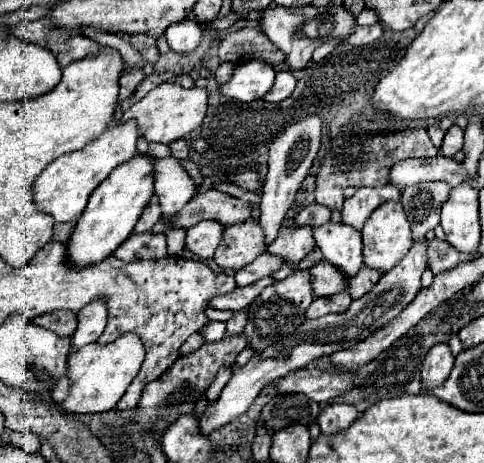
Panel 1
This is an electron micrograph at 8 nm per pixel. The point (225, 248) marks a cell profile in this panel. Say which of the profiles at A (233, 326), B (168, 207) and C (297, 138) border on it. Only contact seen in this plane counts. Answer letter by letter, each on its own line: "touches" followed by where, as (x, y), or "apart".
A: apart
B: apart
C: touches (263, 233)

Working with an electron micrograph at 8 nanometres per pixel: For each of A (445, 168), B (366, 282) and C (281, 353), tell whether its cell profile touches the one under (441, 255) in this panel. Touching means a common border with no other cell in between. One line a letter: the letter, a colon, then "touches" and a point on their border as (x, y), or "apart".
A: apart
B: apart
C: touches (426, 254)

